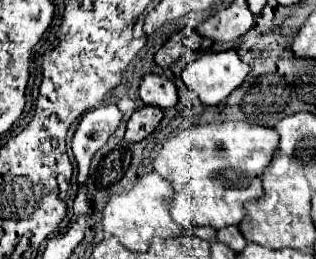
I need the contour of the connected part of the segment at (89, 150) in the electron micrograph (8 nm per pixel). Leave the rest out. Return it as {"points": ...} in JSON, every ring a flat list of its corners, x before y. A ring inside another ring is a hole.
{"points":[[116,104,100,106,96,110,90,110,80,120,74,136,72,136,72,152,76,156,78,180,84,182,88,178,90,160,94,154,108,142,108,138,114,134,118,124,122,122,122,112,116,108]]}

